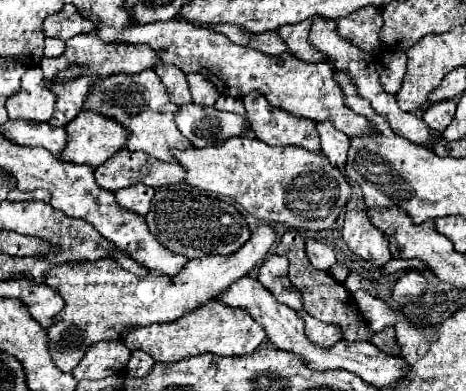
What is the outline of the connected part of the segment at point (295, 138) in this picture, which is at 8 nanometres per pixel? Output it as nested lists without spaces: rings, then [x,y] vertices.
[[[249,94],[249,98],[243,98],[243,104],[251,118],[251,130],[261,142],[269,146],[299,146],[309,152],[321,152],[319,134],[313,122],[273,110],[273,106],[259,94]]]

